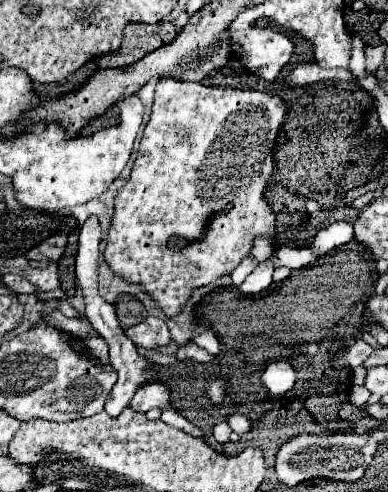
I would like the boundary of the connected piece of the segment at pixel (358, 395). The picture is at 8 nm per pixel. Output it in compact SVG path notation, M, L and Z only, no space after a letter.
M353 385L349 392L349 401L354 406L365 404L371 396L371 392L364 386Z

